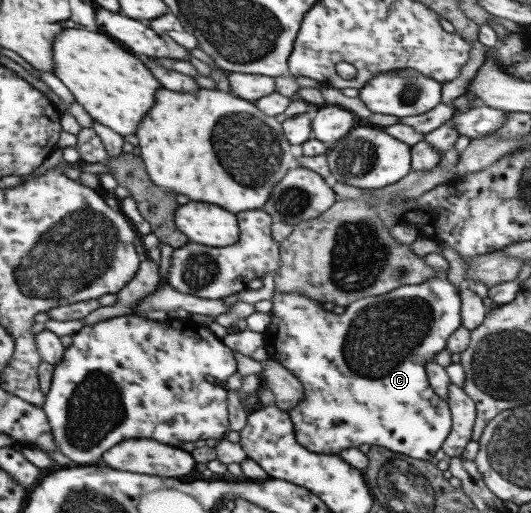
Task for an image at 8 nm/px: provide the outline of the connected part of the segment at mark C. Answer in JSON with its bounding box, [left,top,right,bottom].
[263,278,461,460]

